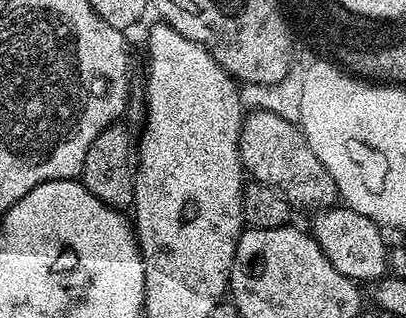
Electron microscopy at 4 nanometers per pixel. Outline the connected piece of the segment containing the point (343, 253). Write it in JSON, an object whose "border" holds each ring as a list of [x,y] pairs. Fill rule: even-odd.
{"border":[[[347,206],[323,208],[309,226],[311,235],[339,274],[354,282],[382,279],[388,273],[389,246],[380,225]],[[333,208],[333,209],[332,209]]]}

